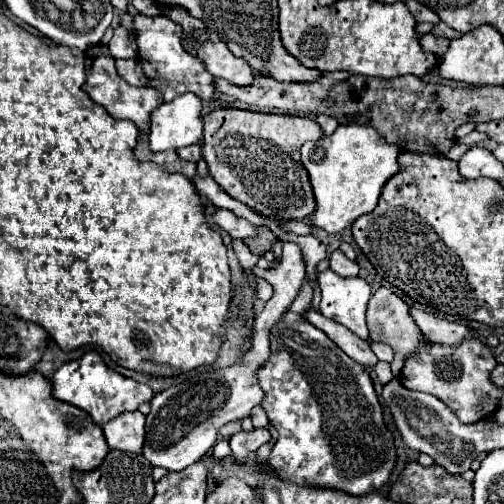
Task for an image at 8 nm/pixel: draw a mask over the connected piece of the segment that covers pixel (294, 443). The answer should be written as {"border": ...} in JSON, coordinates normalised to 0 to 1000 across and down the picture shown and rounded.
{"border":[[[605,552],[589,591],[542,647],[538,706],[510,734],[514,766],[530,782],[518,806],[554,861],[534,921],[558,948],[716,984],[752,972],[772,952],[784,925],[780,861],[760,841],[756,806],[724,730],[681,702],[649,663],[605,639],[621,575],[621,560]]]}

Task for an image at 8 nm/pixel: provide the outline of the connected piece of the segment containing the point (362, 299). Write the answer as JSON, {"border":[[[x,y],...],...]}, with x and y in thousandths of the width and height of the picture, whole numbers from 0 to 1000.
{"border":[[[661,536],[633,544],[637,623],[681,643],[716,675],[732,675],[724,615],[736,591],[736,567],[720,552],[681,552]]]}

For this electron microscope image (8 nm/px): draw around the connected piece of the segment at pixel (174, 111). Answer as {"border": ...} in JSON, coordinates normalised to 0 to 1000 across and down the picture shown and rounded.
{"border":[[[359,187],[343,202],[319,206],[300,226],[300,266],[296,294],[308,302],[323,298],[355,298],[375,286],[391,286],[403,274],[403,242],[399,242],[399,198],[387,187]]]}

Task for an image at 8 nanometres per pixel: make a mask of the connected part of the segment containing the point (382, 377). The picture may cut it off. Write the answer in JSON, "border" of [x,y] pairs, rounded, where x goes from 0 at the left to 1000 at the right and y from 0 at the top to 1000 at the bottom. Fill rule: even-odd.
{"border":[[[752,716],[742,728],[754,760],[762,766],[780,750],[774,722],[768,718]]]}

